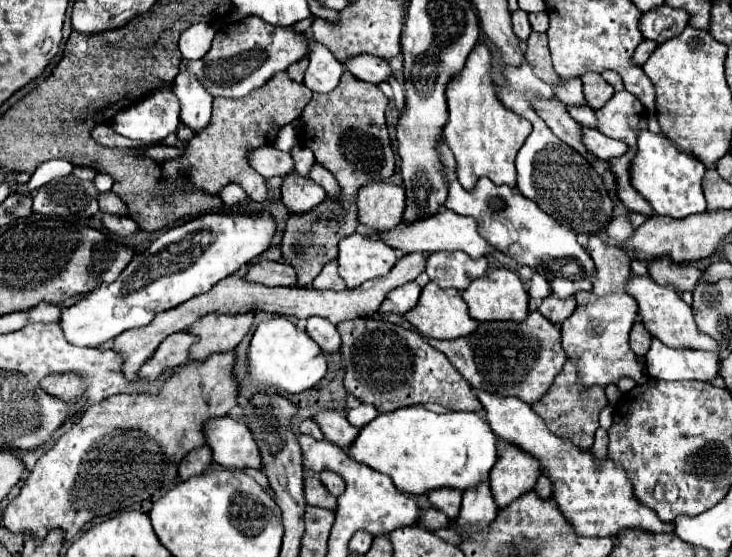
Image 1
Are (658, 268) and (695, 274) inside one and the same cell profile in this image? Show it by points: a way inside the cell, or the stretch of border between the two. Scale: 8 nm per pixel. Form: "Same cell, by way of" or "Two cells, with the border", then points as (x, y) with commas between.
Same cell, by way of (677, 274)

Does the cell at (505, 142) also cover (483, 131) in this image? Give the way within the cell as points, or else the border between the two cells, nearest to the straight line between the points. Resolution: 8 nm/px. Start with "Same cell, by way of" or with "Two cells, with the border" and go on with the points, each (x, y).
Same cell, by way of (503, 147)

